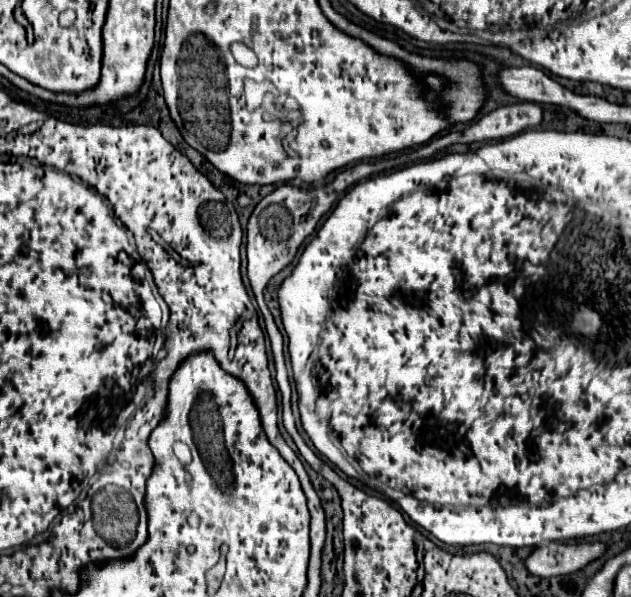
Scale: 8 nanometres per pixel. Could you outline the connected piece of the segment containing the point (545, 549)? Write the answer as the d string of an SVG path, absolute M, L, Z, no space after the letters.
M550 542L550 544L536 546L532 554L524 560L524 566L530 574L540 578L572 574L584 568L588 562L596 560L604 550L606 546L602 542L580 544L580 546Z

